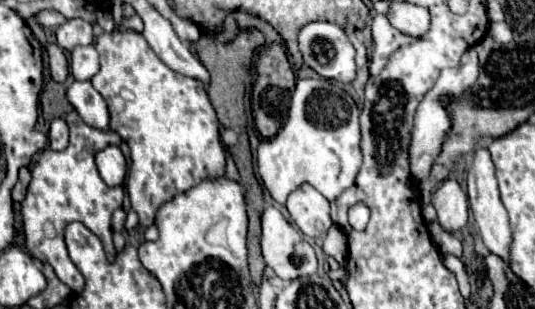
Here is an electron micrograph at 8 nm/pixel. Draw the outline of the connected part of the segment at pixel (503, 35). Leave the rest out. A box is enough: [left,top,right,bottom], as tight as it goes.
[489,21,513,45]

